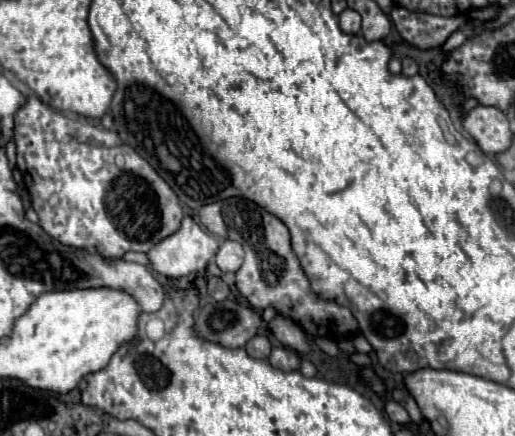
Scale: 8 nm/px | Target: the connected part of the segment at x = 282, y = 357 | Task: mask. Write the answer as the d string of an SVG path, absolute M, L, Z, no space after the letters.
M279 346L279 348L273 348L273 354L269 356L269 362L279 370L291 372L291 370L299 370L301 358L299 358L299 354L295 350Z

